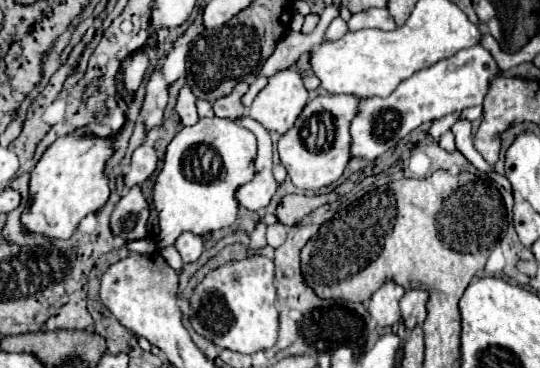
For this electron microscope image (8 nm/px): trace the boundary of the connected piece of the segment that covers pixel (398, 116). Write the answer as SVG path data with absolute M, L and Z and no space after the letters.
M474 45L470 49L458 51L452 59L442 59L432 67L426 67L424 71L416 71L416 75L402 81L386 99L360 99L356 119L352 119L350 123L350 155L374 161L422 123L430 123L448 113L480 105L494 73L498 73L498 67L492 55L482 45Z

